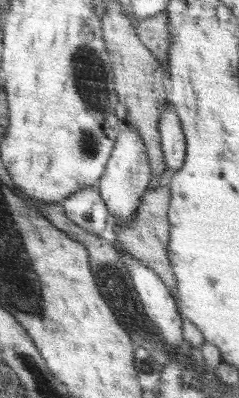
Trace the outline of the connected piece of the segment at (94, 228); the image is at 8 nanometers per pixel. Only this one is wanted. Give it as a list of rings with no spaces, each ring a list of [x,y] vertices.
[[[96,185],[79,189],[60,205],[66,217],[88,233],[100,236],[106,228],[109,212]]]

